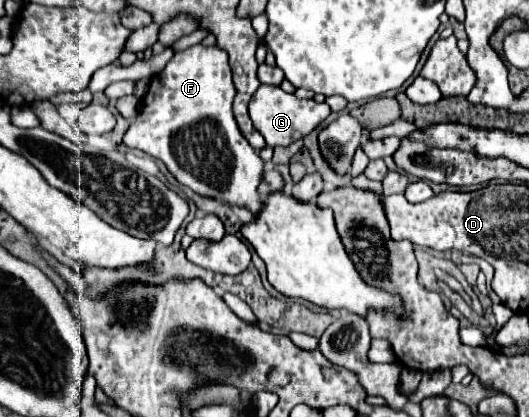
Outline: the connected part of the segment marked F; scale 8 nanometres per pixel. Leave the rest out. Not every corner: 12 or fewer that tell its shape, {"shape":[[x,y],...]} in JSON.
{"shape":[[227,53],[151,79],[125,145],[201,197],[263,209]]}

